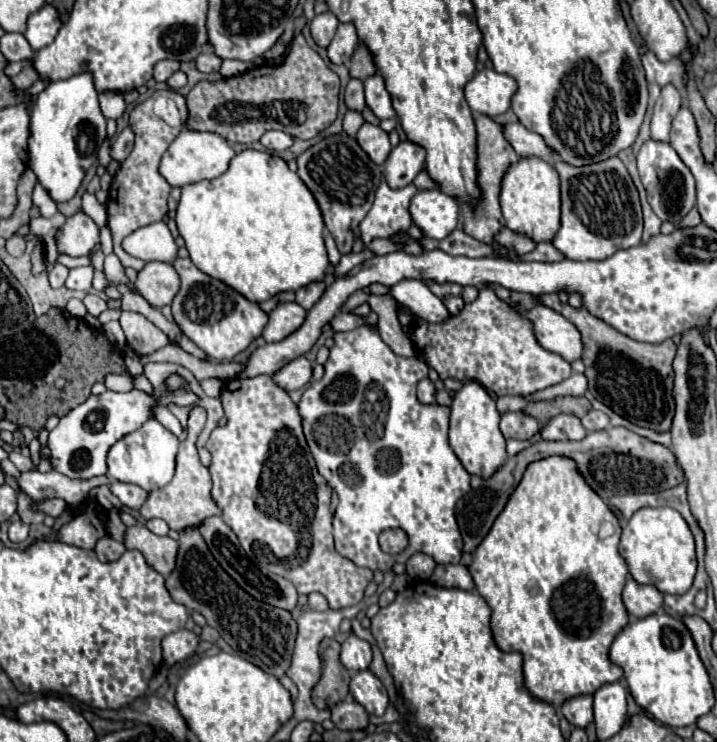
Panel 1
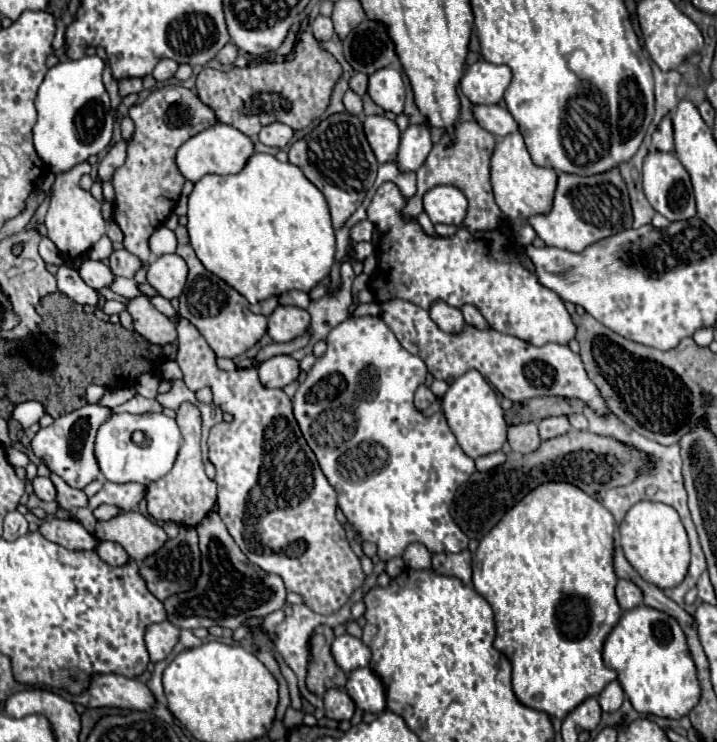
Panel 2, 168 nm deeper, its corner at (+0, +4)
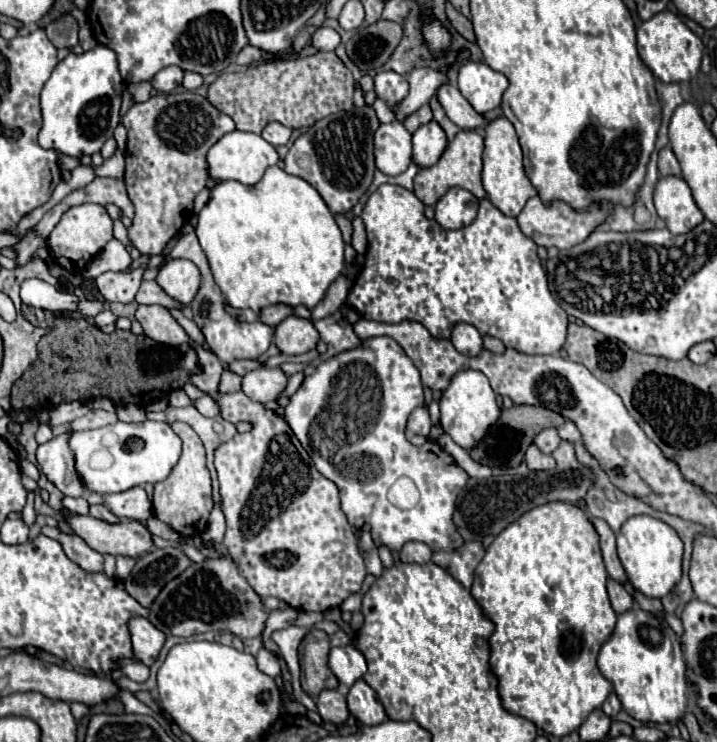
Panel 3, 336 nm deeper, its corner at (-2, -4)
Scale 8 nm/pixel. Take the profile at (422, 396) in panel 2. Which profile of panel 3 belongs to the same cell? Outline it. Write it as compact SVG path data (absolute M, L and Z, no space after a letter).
M419 406L411 412L409 420L407 420L407 430L411 430L413 434L419 434L419 436L429 436L429 430L431 430L431 420L429 420L429 412L427 408Z

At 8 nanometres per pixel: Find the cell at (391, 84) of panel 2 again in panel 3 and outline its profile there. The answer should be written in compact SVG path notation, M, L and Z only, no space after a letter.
M393 70L377 72L375 74L375 92L379 98L383 98L387 102L389 108L395 108L397 102L401 102L409 92L407 76L397 74Z

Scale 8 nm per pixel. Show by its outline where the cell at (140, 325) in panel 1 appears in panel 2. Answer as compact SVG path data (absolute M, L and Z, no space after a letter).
M137 296L127 304L127 312L133 318L135 332L141 334L147 342L165 346L169 342L177 340L175 324L163 316L159 310L155 310L147 296Z

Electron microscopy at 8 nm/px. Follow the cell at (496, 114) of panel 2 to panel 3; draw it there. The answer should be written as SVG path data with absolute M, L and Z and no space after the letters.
M443 84L443 86L439 86L435 96L437 96L439 104L443 106L445 114L449 116L449 120L455 122L459 128L473 130L473 128L487 124L487 120L483 120L481 114L475 114L473 106L463 98L463 94L459 92L457 86Z

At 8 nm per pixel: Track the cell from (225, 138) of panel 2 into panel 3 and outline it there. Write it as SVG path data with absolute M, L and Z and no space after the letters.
M233 130L233 132L225 134L209 150L207 162L209 162L209 176L211 178L217 178L217 180L237 180L237 182L243 182L243 184L257 184L263 178L263 174L265 174L265 170L269 166L283 168L283 160L279 158L275 146L271 146L259 134L241 132L241 130Z

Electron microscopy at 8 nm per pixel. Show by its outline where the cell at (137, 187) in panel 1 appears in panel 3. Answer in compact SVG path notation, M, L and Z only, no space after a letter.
M183 92L169 94L169 98L157 94L147 102L133 104L121 118L121 124L127 128L125 186L135 206L129 238L141 254L155 256L189 222L193 200L209 178L207 152L227 132L235 130L235 122L207 98Z

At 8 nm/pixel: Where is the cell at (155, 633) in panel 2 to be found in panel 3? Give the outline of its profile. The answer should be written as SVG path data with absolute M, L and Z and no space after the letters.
M131 616L127 620L127 630L131 634L133 658L145 666L151 666L159 656L165 634L159 634L159 630L155 630L155 626L151 626L151 622L147 622L143 616Z

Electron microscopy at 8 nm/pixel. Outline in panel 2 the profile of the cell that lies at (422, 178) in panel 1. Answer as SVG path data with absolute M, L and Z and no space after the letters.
M475 120L457 124L453 134L445 134L433 146L425 164L417 170L417 196L413 196L405 204L401 214L405 218L417 218L423 212L421 196L427 190L431 190L433 186L449 184L449 186L459 188L465 194L465 198L469 200L467 216L465 216L463 224L459 224L459 228L467 228L471 234L495 230L503 222L503 212L495 204L495 196L493 196L493 190L491 190L491 166L489 166L489 162L491 162L493 150L495 150L495 136L489 134L485 128L481 128Z

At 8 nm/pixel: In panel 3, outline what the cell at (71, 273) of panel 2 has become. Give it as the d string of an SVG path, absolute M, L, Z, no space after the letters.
M29 278L21 284L21 302L33 308L41 308L41 310L51 310L51 312L59 312L59 310L75 310L75 302L77 296L69 294L69 292L61 292L55 286L51 286L45 280L39 278Z

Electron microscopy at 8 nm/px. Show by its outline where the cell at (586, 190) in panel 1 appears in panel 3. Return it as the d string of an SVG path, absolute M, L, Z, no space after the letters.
M533 196L527 200L527 204L523 206L523 210L517 216L517 224L521 228L521 232L525 236L529 236L535 244L545 246L545 248L571 248L579 242L583 242L583 238L587 238L595 226L599 226L609 214L613 212L613 206L609 202L603 204L591 204L591 210L573 210L571 206L567 206L565 202L553 202L551 206L543 206L539 196Z

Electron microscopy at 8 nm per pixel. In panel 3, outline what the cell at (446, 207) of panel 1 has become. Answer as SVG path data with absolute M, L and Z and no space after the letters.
M451 188L435 206L435 220L449 230L471 224L477 216L479 200L465 188Z

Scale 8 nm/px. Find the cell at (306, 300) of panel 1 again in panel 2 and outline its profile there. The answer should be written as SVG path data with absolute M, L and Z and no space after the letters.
M289 290L283 296L279 296L279 304L291 304L297 308L307 308L309 306L309 294L303 290Z

